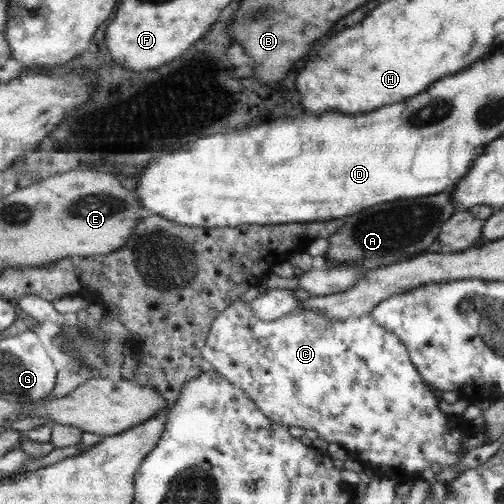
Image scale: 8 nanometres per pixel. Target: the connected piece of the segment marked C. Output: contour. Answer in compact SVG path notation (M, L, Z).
M237 299L211 325L211 330L202 351L202 358L210 362L213 370L219 372L225 380L239 387L244 392L244 395L251 399L252 403L256 404L260 412L268 416L272 422L287 428L298 426L298 428L304 428L305 430L315 430L322 440L344 446L345 450L355 459L368 462L368 466L373 465L373 470L380 470L382 474L386 474L386 478L390 478L396 483L400 482L402 484L402 482L408 480L413 482L420 480L424 468L430 468L432 464L438 464L441 468L454 468L462 460L462 456L466 452L462 447L462 438L473 434L471 421L463 419L459 415L449 415L440 411L438 407L441 401L439 393L423 381L418 369L408 357L406 345L400 341L398 335L377 324L370 313L364 314L359 318L348 318L342 321L331 320L314 310L302 310L300 308L300 310L294 310L292 313L286 314L277 320L262 321L252 313L250 302L242 302Z

